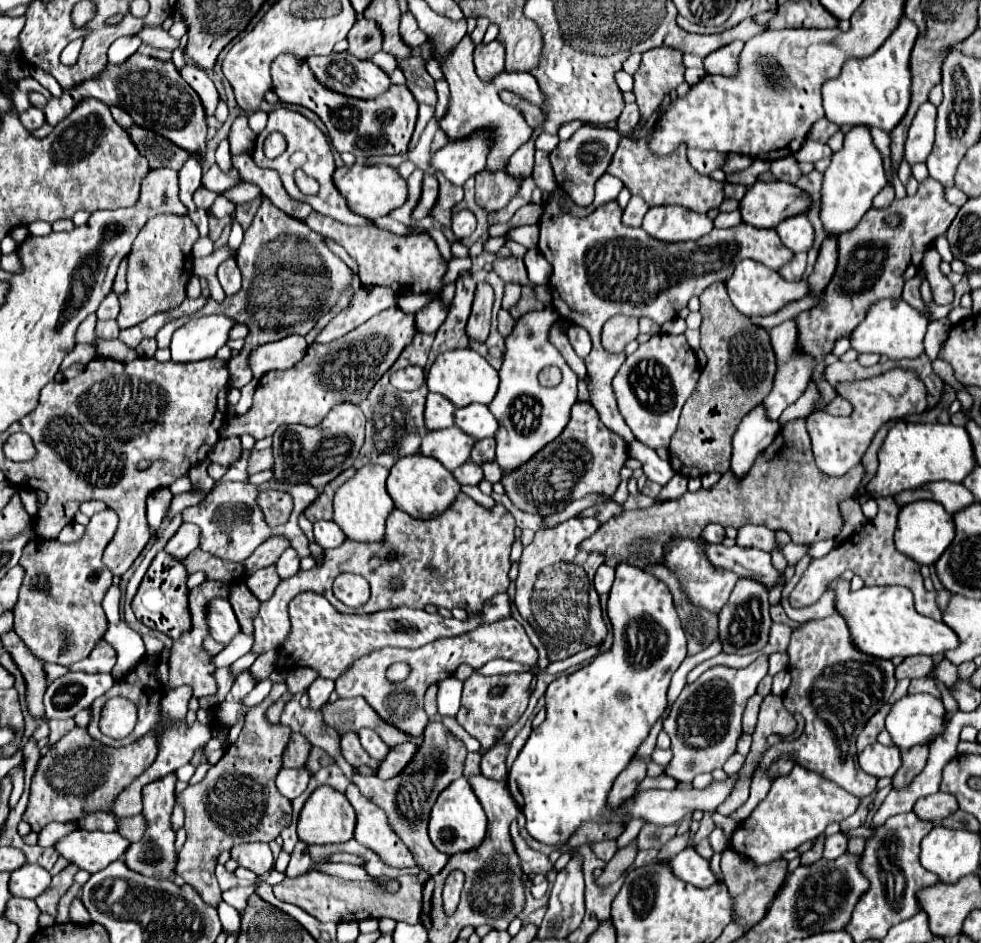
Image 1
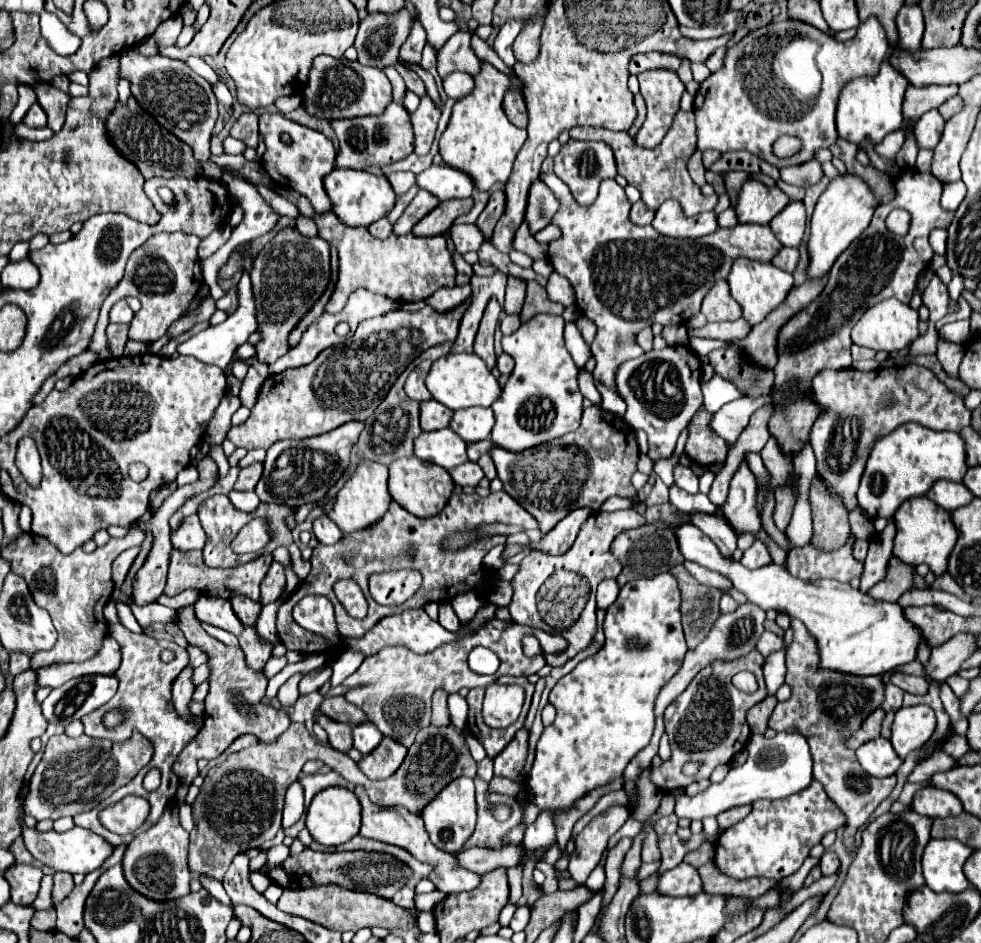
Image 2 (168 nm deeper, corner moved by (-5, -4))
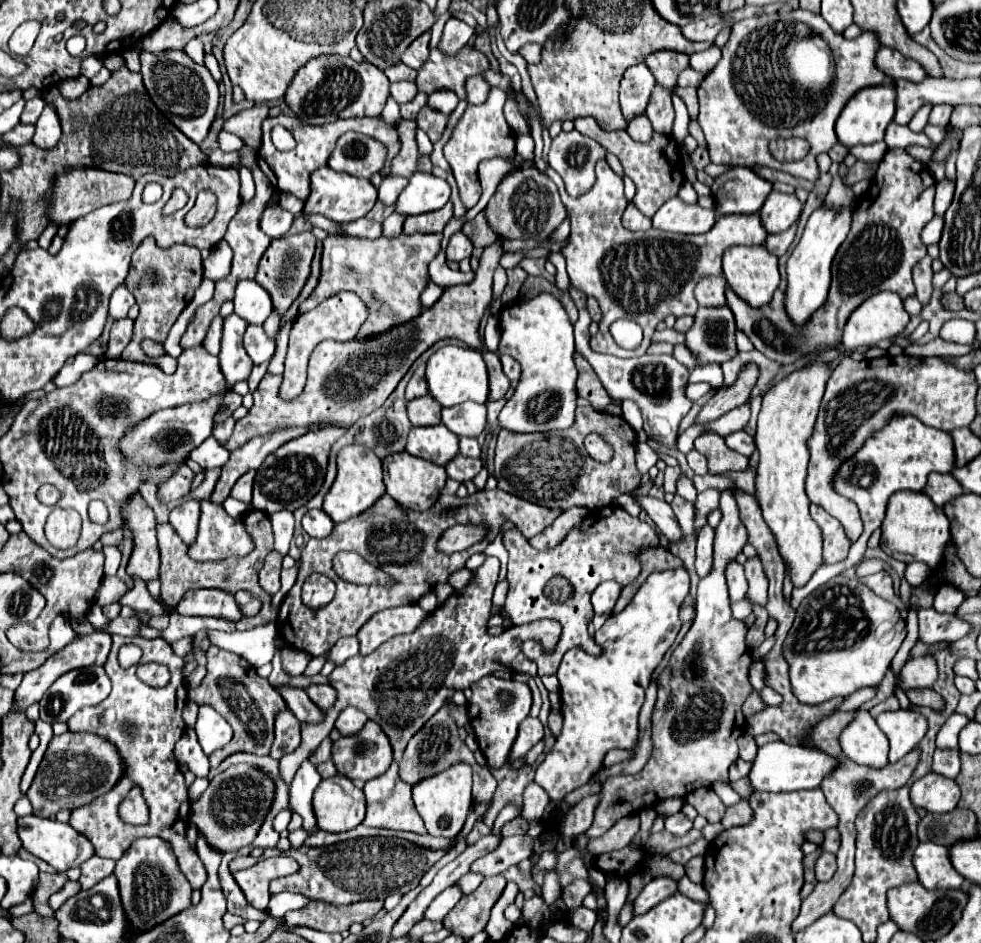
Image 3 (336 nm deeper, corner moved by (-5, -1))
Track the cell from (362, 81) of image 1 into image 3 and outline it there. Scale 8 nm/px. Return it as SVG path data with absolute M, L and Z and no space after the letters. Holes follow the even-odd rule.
M320 55L310 59L292 79L292 85L288 87L286 93L286 103L288 107L296 113L296 117L302 123L308 125L324 125L324 123L332 123L338 119L350 119L350 117L378 117L386 105L388 99L388 87L390 81L384 75L382 69L376 69L372 63L362 61L356 63L350 57L340 57L340 55Z

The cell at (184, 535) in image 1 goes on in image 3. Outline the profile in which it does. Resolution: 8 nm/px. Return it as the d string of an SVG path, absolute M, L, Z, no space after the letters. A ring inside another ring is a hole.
M186 501L170 513L170 525L186 545L192 545L198 537L198 517L200 517L198 501Z

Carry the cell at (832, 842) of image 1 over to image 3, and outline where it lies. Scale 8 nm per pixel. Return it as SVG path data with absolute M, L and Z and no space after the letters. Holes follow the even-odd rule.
M822 853L816 861L816 879L818 881L830 881L836 871L836 855Z

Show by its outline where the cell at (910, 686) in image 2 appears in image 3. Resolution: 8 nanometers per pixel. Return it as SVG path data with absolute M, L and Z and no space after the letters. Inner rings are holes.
M908 689L906 693L910 697L910 703L914 705L928 705L932 709L942 707L942 697L932 689Z

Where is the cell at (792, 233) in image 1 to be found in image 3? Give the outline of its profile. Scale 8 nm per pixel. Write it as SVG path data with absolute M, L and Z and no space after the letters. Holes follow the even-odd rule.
M772 191L768 195L768 201L760 209L760 219L768 233L782 233L796 223L800 211L802 211L802 203L796 195Z

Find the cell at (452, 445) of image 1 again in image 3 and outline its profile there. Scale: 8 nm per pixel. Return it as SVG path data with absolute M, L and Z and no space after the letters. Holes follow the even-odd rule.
M444 425L414 427L408 435L406 451L436 465L446 465L458 455L458 437Z

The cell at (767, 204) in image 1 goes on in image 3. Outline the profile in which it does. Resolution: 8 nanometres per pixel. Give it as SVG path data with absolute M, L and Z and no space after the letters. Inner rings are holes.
M732 167L728 173L714 179L712 191L718 213L750 215L758 213L760 207L766 203L766 197L772 191L772 183L758 177L748 167Z

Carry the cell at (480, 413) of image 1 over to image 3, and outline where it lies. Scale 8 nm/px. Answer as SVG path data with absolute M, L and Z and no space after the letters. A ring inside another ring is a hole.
M466 401L442 409L442 423L458 437L480 437L486 429L486 405Z

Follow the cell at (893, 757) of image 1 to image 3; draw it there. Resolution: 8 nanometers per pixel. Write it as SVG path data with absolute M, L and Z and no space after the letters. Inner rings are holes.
M860 709L840 735L842 753L860 765L882 769L888 765L888 737L880 731L868 711Z

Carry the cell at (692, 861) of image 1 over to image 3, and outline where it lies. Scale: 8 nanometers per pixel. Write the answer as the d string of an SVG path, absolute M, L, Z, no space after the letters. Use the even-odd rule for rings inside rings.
M662 875L662 877L656 877L652 879L644 889L642 893L636 897L634 901L634 915L640 915L640 913L646 913L648 909L652 909L654 905L658 905L660 901L664 901L666 897L674 895L678 891L678 881L668 877L668 875Z

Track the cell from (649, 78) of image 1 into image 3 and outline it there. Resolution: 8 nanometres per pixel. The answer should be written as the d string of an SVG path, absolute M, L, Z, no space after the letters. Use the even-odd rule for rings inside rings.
M660 83L654 85L646 115L652 121L654 131L660 133L672 133L672 121L674 121L674 107L672 107L672 89L664 89Z

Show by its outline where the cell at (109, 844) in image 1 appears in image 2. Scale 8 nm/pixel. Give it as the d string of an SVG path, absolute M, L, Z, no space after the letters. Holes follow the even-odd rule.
M74 826L72 830L66 830L66 832L56 832L56 830L38 832L36 828L24 828L22 836L24 836L26 850L36 860L40 860L42 864L46 864L46 866L50 866L54 870L60 870L60 872L90 874L92 870L100 868L102 862L112 854L112 846L104 838L100 840L100 836L96 836L94 832L78 828L78 826Z

